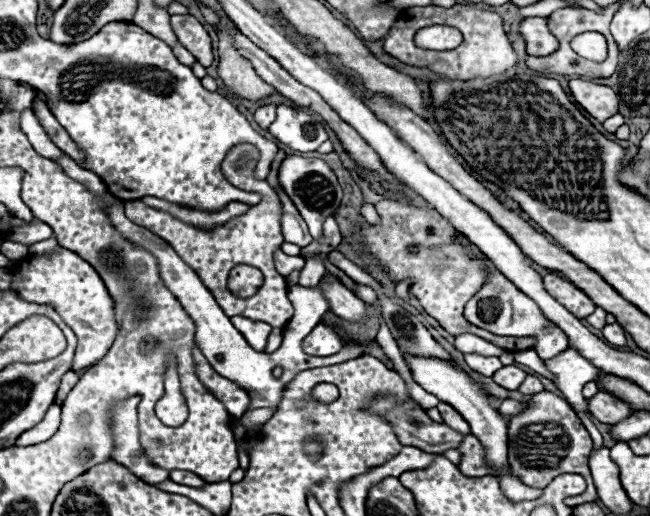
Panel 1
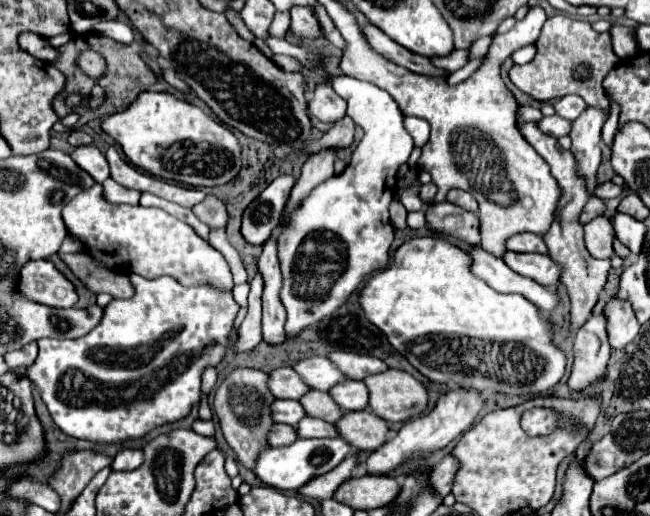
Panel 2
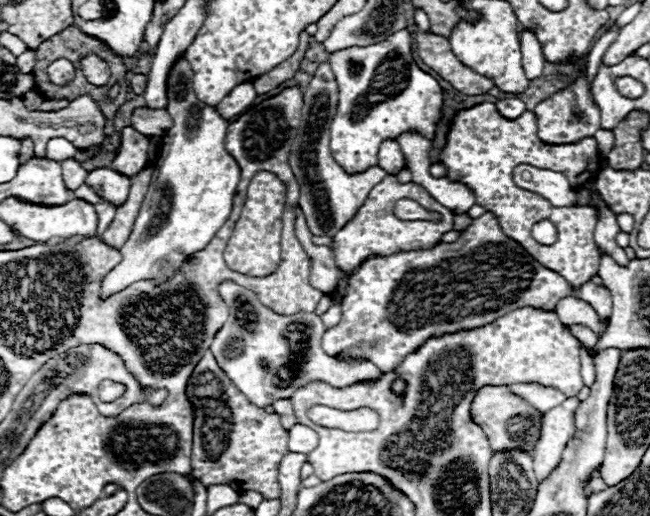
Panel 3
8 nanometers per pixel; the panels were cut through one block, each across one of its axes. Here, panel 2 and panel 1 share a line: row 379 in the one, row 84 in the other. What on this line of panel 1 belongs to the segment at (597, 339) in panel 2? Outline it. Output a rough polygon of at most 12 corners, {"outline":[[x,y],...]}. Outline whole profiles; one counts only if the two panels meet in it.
{"outline":[[570,80],[574,100],[596,120],[618,112],[618,94],[592,80]]}

